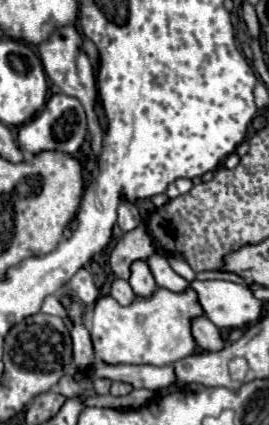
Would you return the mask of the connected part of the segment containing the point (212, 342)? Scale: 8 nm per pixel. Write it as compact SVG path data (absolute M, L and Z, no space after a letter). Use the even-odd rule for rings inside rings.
M206 316L192 318L192 336L194 336L196 344L202 350L216 352L216 350L220 350L224 346L224 340L220 336L220 330Z

